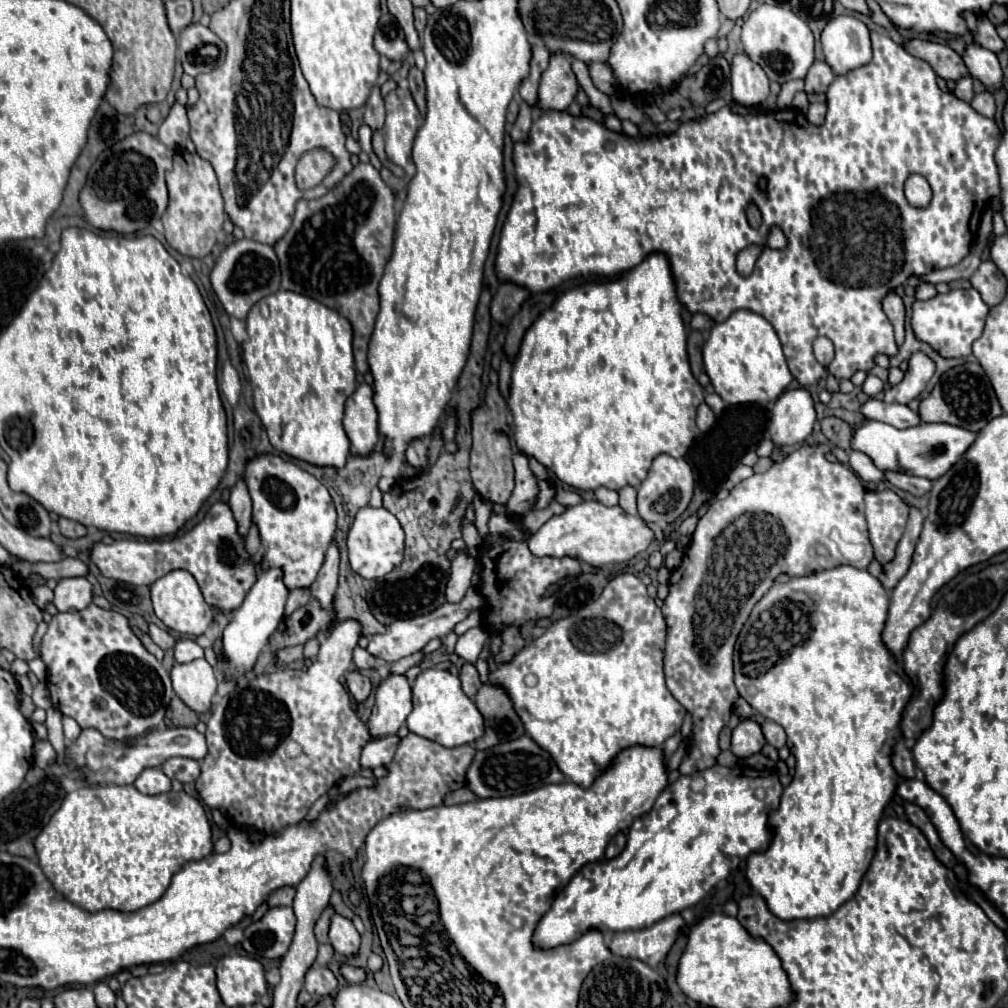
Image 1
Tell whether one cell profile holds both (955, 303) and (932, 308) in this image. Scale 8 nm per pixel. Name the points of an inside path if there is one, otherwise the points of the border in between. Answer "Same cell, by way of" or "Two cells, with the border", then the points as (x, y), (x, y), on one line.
Same cell, by way of (938, 299)

